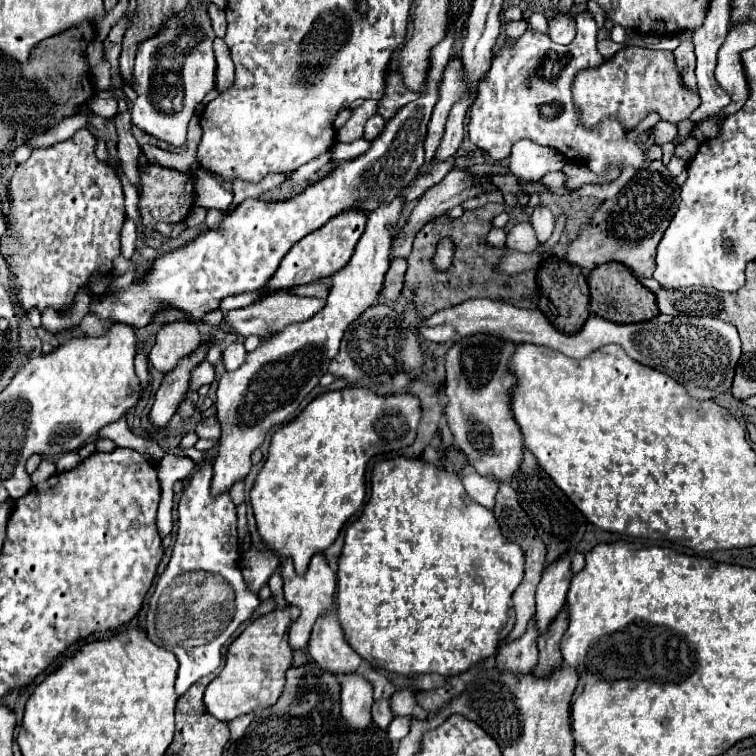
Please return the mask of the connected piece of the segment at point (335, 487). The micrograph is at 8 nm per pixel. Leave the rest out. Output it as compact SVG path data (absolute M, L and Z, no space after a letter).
M344 388L314 398L294 420L274 432L268 458L250 490L256 528L266 550L290 558L298 574L308 570L312 556L322 554L340 534L344 522L356 514L366 496L366 462L380 452L410 446L420 420L420 402L410 394L376 396L364 388Z

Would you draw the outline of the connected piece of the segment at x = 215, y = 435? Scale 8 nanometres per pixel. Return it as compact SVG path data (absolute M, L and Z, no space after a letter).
M210 416L208 420L202 420L196 426L196 436L202 438L202 440L218 442L218 438L220 438L220 424L216 422L216 416Z

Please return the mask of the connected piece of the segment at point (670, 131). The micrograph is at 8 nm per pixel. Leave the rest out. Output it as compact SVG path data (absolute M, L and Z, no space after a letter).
M658 122L654 126L654 140L656 140L658 146L664 144L664 142L672 142L674 136L676 136L676 126L672 126L668 122Z

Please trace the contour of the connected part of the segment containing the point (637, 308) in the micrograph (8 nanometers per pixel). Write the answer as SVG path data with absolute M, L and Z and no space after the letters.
M612 262L596 266L588 274L588 286L590 286L590 312L594 312L600 318L618 324L632 324L632 322L650 320L658 314L654 294L648 288L644 288L640 280L632 274L632 270L626 268L624 264Z

